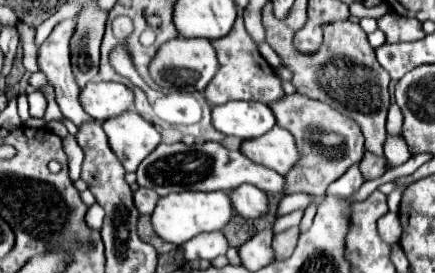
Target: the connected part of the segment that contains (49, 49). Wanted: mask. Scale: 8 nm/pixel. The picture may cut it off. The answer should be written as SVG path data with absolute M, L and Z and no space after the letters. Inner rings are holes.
M65 19L55 25L51 35L39 47L39 71L45 73L47 81L53 85L57 95L57 105L63 115L71 119L75 125L89 121L91 117L83 111L79 103L79 87L71 73L69 61L69 39L75 31L75 19Z

